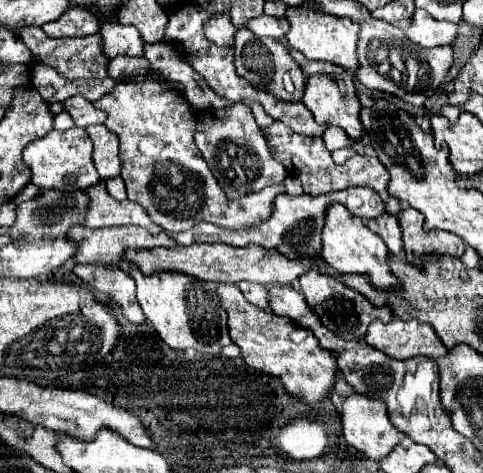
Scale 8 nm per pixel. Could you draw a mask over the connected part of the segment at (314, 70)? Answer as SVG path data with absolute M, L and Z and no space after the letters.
M291 48L291 54L297 60L297 64L301 66L305 76L311 76L311 74L343 74L345 72L345 68L341 68L337 64L323 62L323 60L309 60L309 58L305 58L301 52L297 52L293 48Z

